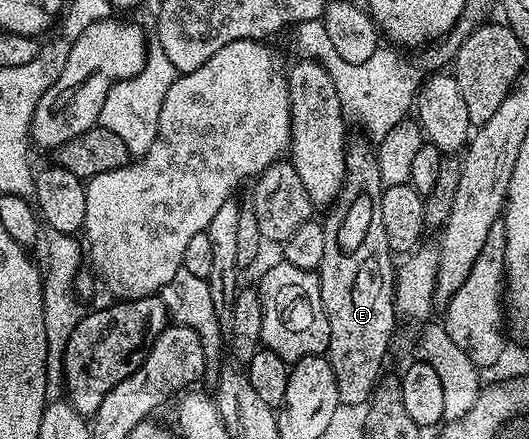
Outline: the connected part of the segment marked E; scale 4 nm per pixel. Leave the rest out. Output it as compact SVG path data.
M360 138L347 145L344 149L344 161L346 162L346 170L344 171L344 185L340 187L340 194L336 198L336 203L331 205L327 215L328 220L323 221L324 229L326 230L326 247L322 253L322 262L318 269L320 277L320 293L322 294L322 306L324 313L328 319L328 350L327 358L330 366L336 375L338 382L338 394L340 395L341 405L348 406L348 404L363 405L365 401L371 397L372 392L376 389L378 379L381 377L382 371L380 367L384 364L384 355L388 352L388 343L392 340L392 331L396 328L396 320L398 321L398 313L396 311L396 274L394 271L394 254L390 250L390 246L386 242L386 230L382 230L382 214L380 213L380 193L382 185L380 183L380 175L378 174L378 158L376 157L376 149L367 139Z

